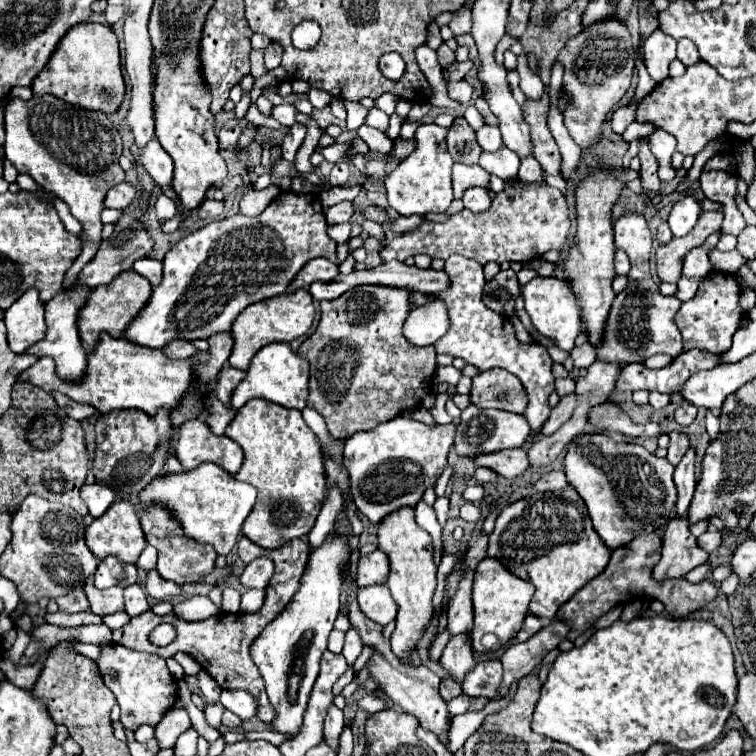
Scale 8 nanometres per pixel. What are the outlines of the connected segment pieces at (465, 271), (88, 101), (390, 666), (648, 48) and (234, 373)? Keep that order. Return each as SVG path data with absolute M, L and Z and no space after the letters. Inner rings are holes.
M450 256L446 260L444 270L448 272L452 286L438 296L448 306L452 326L446 332L446 336L434 344L436 352L450 354L454 358L464 358L468 364L474 364L480 370L490 370L494 366L500 366L500 368L506 368L508 372L516 374L522 380L522 384L528 392L528 400L530 400L524 416L526 416L532 432L538 432L538 428L542 428L542 424L546 424L546 420L550 418L550 410L552 410L548 406L548 396L554 390L554 376L550 370L552 358L550 358L548 350L542 348L540 344L526 346L526 344L518 342L512 322L484 306L482 288L486 284L486 280L482 274L482 266L476 260L468 260L464 256Z
M94 22L76 24L58 44L54 58L50 58L46 68L34 78L32 90L36 96L54 94L68 104L78 104L80 108L94 108L106 114L118 112L126 94L126 84L122 78L120 50L114 30L106 24Z
M356 588L352 590L350 598L348 598L348 606L350 606L350 612L348 612L348 618L350 622L358 628L360 636L362 636L362 642L364 644L372 644L376 648L374 656L368 660L368 666L372 670L372 678L378 682L378 688L382 688L392 700L394 704L408 712L408 714L414 714L420 722L420 726L424 730L430 730L438 736L438 740L448 748L448 728L450 728L450 722L452 722L452 716L448 714L448 708L446 708L446 702L440 698L438 694L438 684L440 684L440 678L426 666L418 666L418 668L406 668L400 664L400 660L392 654L390 650L390 644L386 640L382 640L380 632L382 632L382 626L372 622L370 618L366 618L358 604L356 604Z
M654 30L644 42L644 64L648 74L662 82L668 78L668 66L676 58L676 40L662 30Z
M226 364L226 366L220 370L220 374L218 374L218 382L216 382L214 396L216 396L218 400L222 400L222 404L230 406L232 392L234 392L234 388L238 386L238 382L244 380L244 374L246 374L244 370L236 370L236 368L232 368L232 366Z

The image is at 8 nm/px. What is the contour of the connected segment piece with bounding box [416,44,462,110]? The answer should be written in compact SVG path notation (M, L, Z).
M420 44L416 48L416 62L420 66L420 70L424 72L424 76L428 78L432 90L434 90L434 100L430 100L434 106L442 106L442 108L450 108L450 110L456 110L460 108L462 104L448 98L448 92L446 92L446 80L442 76L442 66L438 64L438 58L436 58L436 52L428 46L428 44Z

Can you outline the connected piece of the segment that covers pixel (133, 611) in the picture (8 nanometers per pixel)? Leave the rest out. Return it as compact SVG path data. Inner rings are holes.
M130 584L124 588L124 602L126 602L126 612L130 616L138 616L138 614L150 610L148 598L146 598L144 590L140 588L140 584Z

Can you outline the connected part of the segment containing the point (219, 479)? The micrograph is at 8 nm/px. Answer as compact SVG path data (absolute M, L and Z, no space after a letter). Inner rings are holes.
M202 462L198 468L190 472L156 476L138 494L138 502L140 506L164 506L170 512L170 516L178 520L186 536L194 538L196 542L212 544L218 554L226 556L238 542L240 528L256 502L256 488L246 482L238 482L234 476L230 476L226 470L212 462Z

